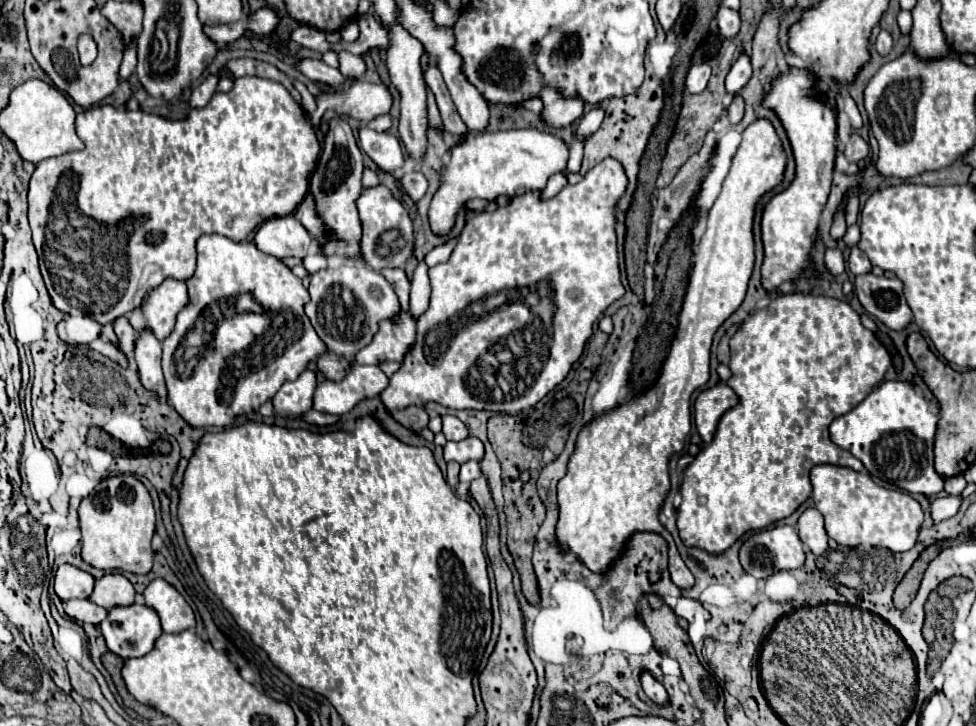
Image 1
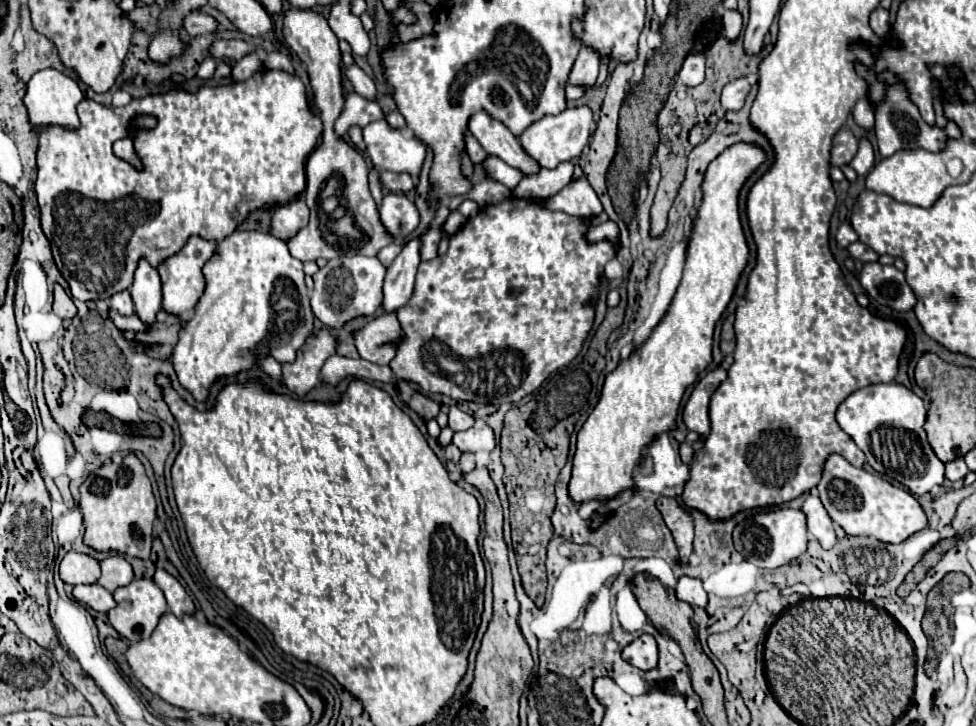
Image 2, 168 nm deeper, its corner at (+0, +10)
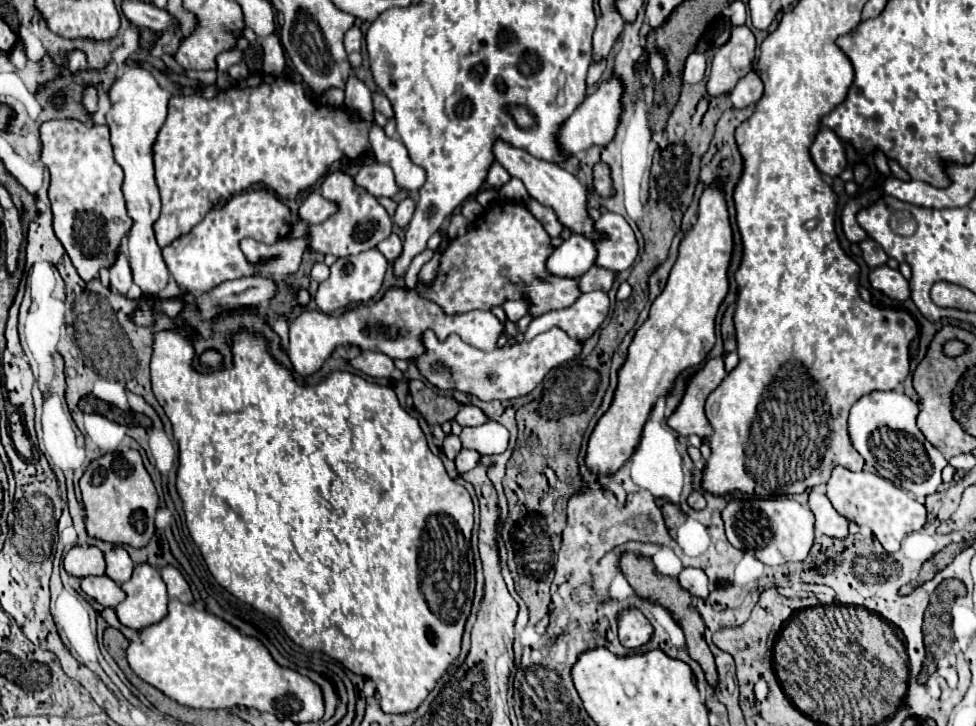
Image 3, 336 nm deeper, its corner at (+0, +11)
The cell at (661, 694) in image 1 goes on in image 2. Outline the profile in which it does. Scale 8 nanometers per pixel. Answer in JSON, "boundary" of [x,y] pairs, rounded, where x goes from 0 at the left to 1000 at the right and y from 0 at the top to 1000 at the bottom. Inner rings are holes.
{"boundary":[[[656,873],[652,882],[648,882],[639,895],[637,906],[645,912],[648,917],[654,917],[656,923],[672,920],[674,912],[674,887],[666,873]]]}

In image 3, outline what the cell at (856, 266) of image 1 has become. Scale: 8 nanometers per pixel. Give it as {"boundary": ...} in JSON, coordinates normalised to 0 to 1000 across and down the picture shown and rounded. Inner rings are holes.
{"boundary":[[[885,329],[885,332],[881,335],[881,343],[883,343],[885,360],[887,360],[889,368],[893,368],[893,371],[906,365],[908,357],[910,357],[910,351],[906,348],[906,343],[902,343],[902,337],[898,337],[898,332],[893,332],[893,329]]]}

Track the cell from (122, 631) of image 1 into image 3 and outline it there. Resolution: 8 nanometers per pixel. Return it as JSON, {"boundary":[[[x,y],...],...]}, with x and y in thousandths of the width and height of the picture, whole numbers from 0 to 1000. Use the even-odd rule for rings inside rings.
{"boundary":[[[139,778],[133,800],[125,803],[129,825],[119,833],[119,847],[133,866],[148,866],[170,847],[172,820],[164,787],[154,778]]]}

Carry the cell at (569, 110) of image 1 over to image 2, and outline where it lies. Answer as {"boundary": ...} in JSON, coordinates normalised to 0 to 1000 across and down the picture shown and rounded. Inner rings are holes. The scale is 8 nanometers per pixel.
{"boundary":[[[596,63],[582,113],[609,118],[609,113],[613,107],[613,91],[615,91],[615,74],[611,74],[611,69],[607,69],[605,63]]]}

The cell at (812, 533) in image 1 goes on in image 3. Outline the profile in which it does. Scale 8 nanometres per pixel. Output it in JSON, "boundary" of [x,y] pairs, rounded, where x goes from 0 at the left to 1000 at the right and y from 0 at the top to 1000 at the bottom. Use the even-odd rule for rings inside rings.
{"boundary":[[[838,668],[830,676],[828,698],[832,701],[832,707],[836,712],[836,718],[834,718],[836,731],[840,731],[848,740],[855,740],[855,742],[865,742],[869,737],[869,718],[855,704],[842,668]]]}

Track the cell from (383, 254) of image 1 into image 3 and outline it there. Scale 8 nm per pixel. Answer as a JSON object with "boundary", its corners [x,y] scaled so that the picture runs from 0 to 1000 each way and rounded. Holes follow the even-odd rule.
{"boundary":[[[418,271],[412,274],[412,277],[408,280],[408,285],[406,285],[404,299],[402,299],[404,310],[408,310],[408,313],[416,313],[416,310],[420,307],[420,302],[422,302],[422,293],[424,293],[424,277],[418,274]]]}

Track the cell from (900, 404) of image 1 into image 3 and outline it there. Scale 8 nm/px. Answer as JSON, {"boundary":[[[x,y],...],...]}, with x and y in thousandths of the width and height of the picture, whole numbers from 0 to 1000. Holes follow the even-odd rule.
{"boundary":[[[893,539],[875,555],[869,574],[869,599],[877,621],[900,654],[936,682],[953,682],[965,668],[965,646],[971,640],[967,627],[955,616],[939,588],[941,555],[924,539]]]}

